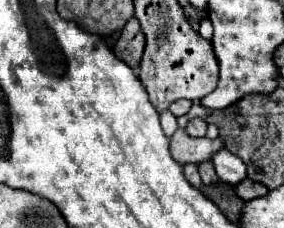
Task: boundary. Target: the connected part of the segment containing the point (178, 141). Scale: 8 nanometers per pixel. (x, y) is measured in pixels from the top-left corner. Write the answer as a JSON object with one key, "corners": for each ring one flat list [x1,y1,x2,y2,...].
{"corners":[[175,130,171,136,171,156,175,162,181,164,199,164,209,160,219,148,223,148,223,142,219,138,189,138,185,130]]}

